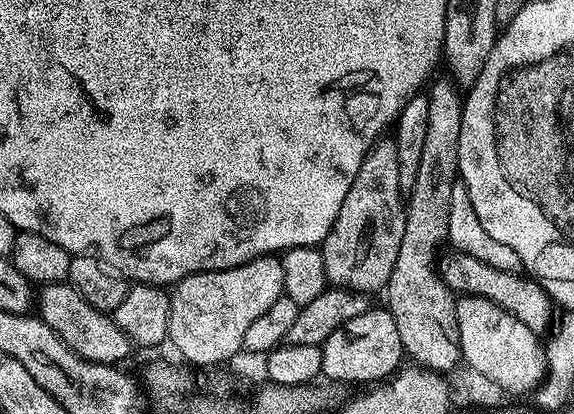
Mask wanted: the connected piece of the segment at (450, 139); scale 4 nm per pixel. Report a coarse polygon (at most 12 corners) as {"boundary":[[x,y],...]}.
{"boundary":[[427,89],[427,136],[407,191],[387,310],[404,356],[445,375],[463,361],[458,298],[438,284],[459,181],[465,99]]}

